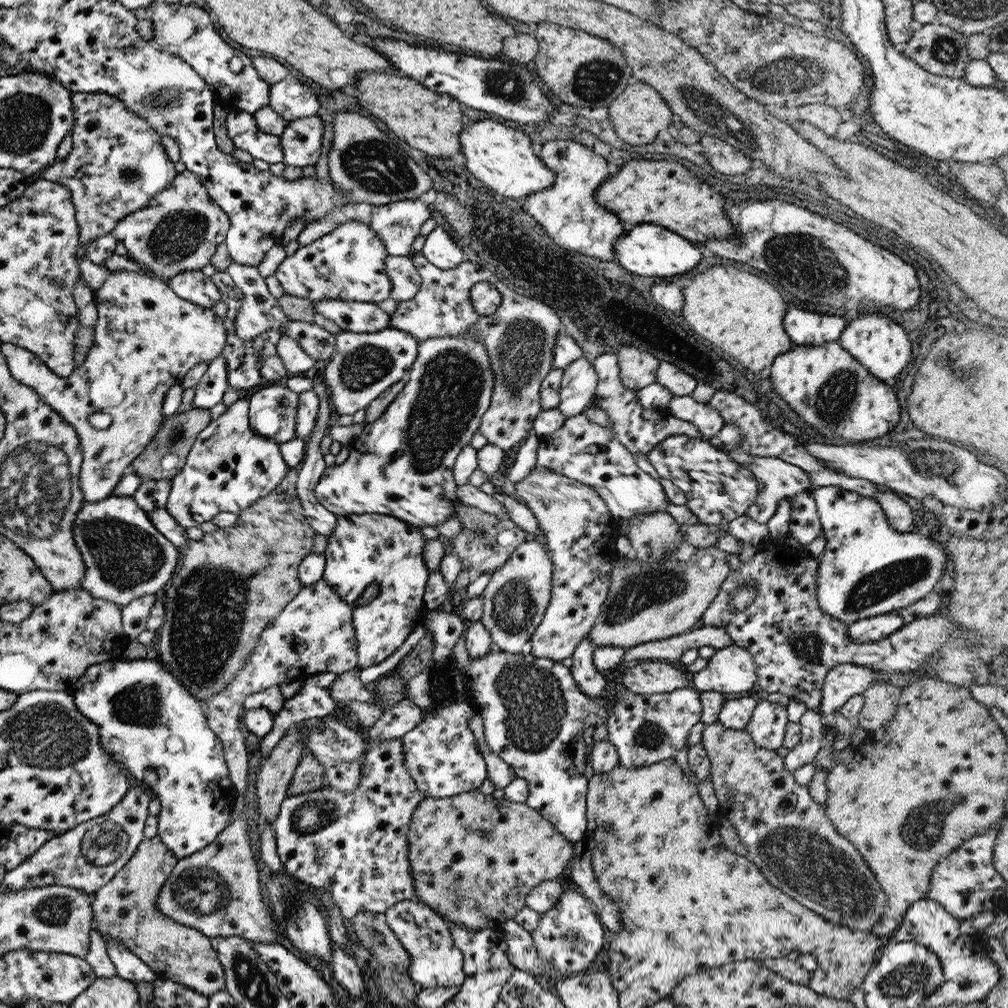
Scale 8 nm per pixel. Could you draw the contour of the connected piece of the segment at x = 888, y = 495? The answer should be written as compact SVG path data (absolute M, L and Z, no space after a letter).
M876 490L871 498L881 505L891 528L894 528L897 532L914 531L915 526L918 525L915 512L909 508L909 505L897 493Z

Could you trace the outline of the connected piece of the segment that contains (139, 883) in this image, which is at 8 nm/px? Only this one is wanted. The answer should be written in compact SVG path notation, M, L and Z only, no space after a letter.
M157 835L142 837L127 862L94 892L90 901L94 930L105 943L111 938L120 940L157 978L170 980L208 997L224 990L224 972L208 937L196 928L176 923L156 909L157 895L177 861Z

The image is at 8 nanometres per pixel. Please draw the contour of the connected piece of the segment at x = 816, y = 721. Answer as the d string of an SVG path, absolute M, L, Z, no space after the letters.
M806 709L799 719L800 737L793 748L783 756L783 766L792 773L796 768L814 761L821 747L823 721L815 709Z

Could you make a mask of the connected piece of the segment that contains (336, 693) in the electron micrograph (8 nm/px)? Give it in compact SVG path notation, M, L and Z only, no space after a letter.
M347 670L342 672L333 681L329 688L329 697L333 699L335 703L346 700L359 700L361 702L369 702L376 704L376 695L369 687L364 688L361 686L357 677L357 672Z

